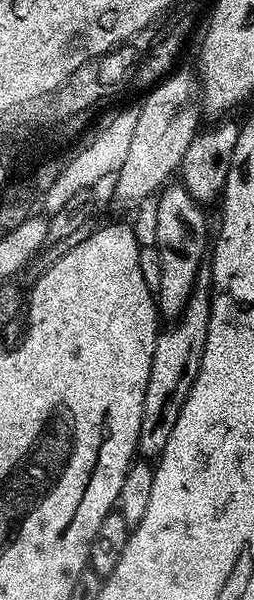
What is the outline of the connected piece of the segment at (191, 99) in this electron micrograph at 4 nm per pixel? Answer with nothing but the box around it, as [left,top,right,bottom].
[114,69,201,211]

